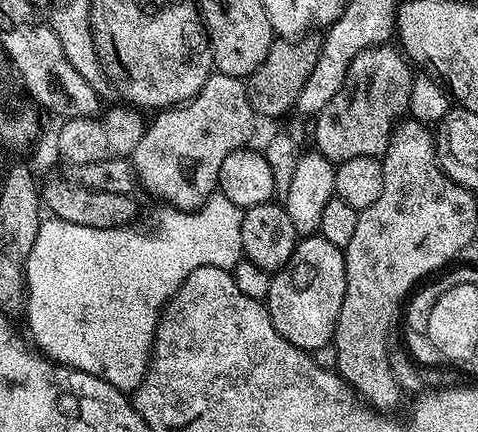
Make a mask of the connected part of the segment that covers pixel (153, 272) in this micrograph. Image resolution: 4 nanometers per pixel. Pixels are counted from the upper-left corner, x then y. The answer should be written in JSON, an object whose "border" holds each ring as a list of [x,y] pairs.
{"border":[[[215,191],[199,209],[166,212],[170,213],[163,215],[162,229],[151,233],[137,233],[134,227],[85,229],[55,216],[41,222],[26,263],[24,312],[34,336],[33,344],[51,361],[96,375],[112,383],[121,393],[133,394],[150,365],[158,318],[184,279],[188,279],[196,267],[211,265],[233,270],[234,264],[243,260],[240,231],[244,210],[223,193]]]}

